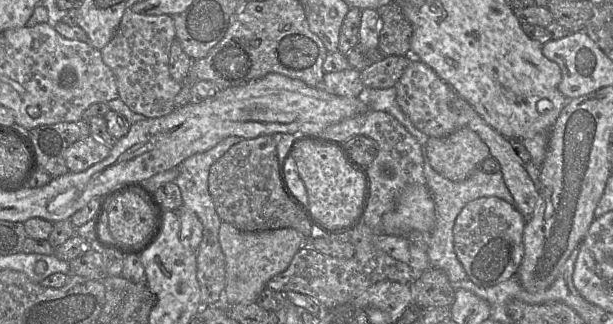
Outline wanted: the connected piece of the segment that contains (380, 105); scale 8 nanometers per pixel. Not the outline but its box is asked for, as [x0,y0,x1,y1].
[358,86,429,147]

